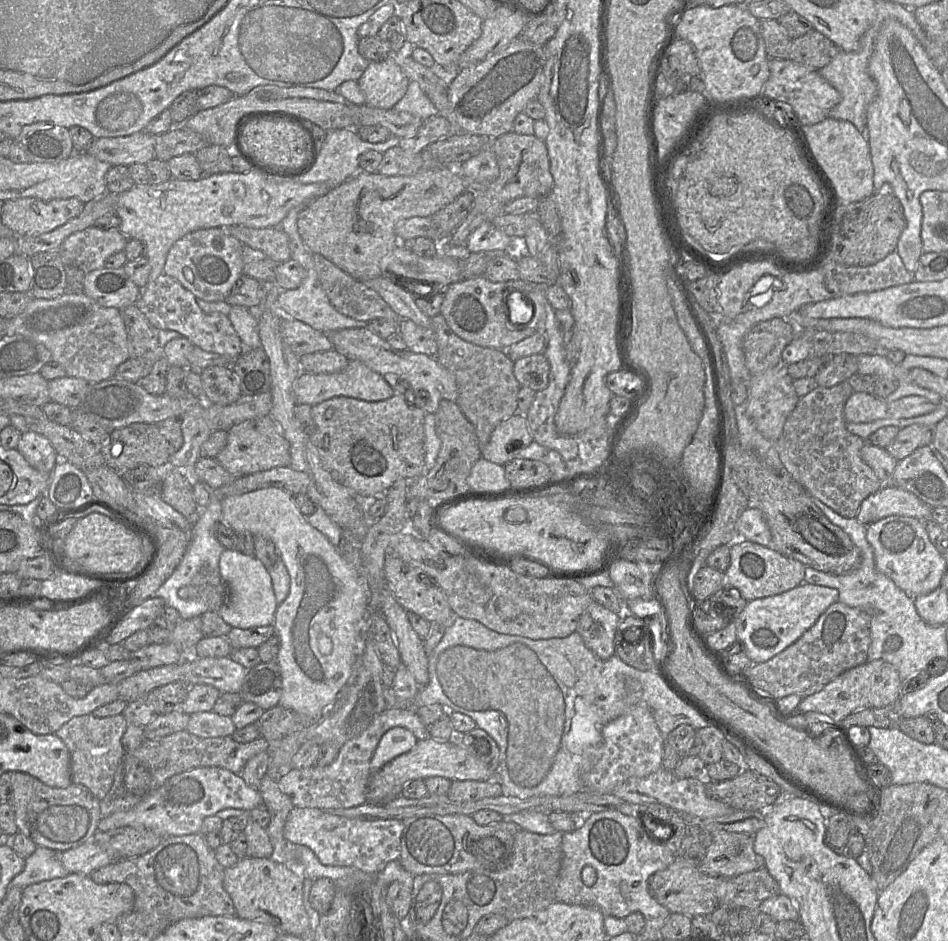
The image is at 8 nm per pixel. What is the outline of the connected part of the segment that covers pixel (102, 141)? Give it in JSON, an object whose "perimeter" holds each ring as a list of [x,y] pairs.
{"perimeter":[[[143,130],[128,136],[96,138],[86,152],[112,166],[146,164],[155,158],[155,136]]]}

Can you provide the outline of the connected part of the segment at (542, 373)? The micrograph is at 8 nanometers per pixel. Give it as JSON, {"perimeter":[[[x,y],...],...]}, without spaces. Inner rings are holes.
{"perimeter":[[[535,354],[514,361],[514,376],[521,386],[535,392],[549,384],[550,363],[544,354]]]}

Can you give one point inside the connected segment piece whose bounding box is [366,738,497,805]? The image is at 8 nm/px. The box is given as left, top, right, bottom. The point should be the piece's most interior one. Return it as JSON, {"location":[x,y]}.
{"location":[429,758]}

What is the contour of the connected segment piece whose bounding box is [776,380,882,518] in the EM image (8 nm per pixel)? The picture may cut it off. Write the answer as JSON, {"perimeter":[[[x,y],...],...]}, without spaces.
{"perimeter":[[[848,380],[830,388],[818,386],[799,398],[776,441],[782,464],[792,478],[845,518],[856,518],[863,500],[882,488],[872,468],[861,458],[865,441],[846,429],[844,406],[853,393]]]}

